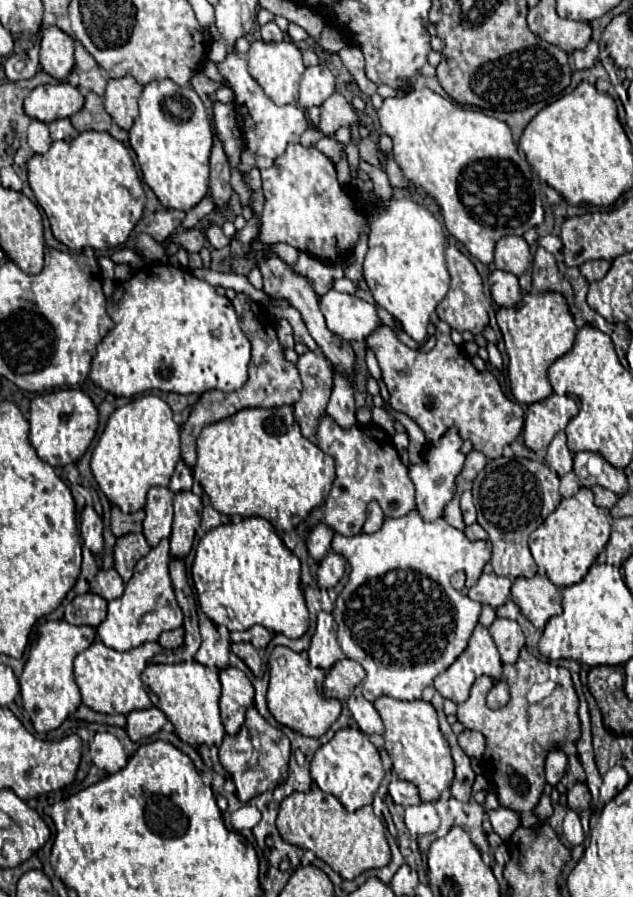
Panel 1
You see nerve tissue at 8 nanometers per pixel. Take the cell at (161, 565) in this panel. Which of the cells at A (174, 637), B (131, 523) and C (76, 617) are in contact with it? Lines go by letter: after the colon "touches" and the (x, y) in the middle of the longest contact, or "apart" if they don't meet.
A: touches (168, 630)
B: apart
C: touches (105, 617)

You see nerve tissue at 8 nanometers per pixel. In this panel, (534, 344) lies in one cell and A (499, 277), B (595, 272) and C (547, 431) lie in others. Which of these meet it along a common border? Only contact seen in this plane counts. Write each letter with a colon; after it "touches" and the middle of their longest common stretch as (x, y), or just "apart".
A: touches (513, 305)
B: apart
C: touches (538, 400)

